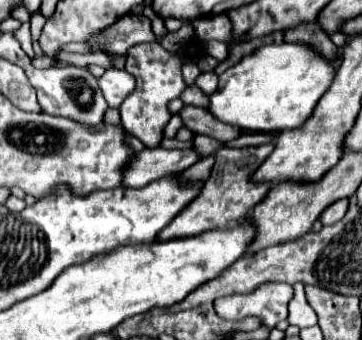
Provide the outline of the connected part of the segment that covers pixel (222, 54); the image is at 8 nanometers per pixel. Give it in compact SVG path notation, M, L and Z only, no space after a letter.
M208 41L204 49L206 49L208 55L212 55L218 61L224 61L228 57L228 47L224 43L220 43L220 41Z

